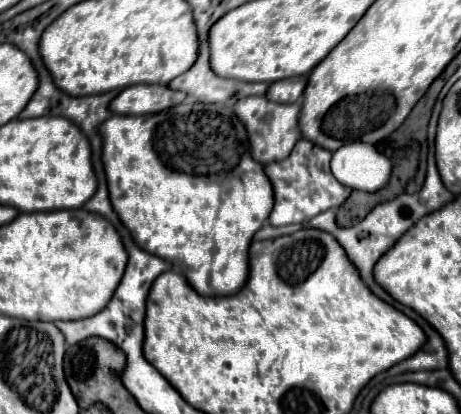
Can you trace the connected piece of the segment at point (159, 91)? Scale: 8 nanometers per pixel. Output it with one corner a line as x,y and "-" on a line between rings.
133,85
123,89
109,105
115,115
149,115
175,107
185,101
183,91
173,91
167,85

